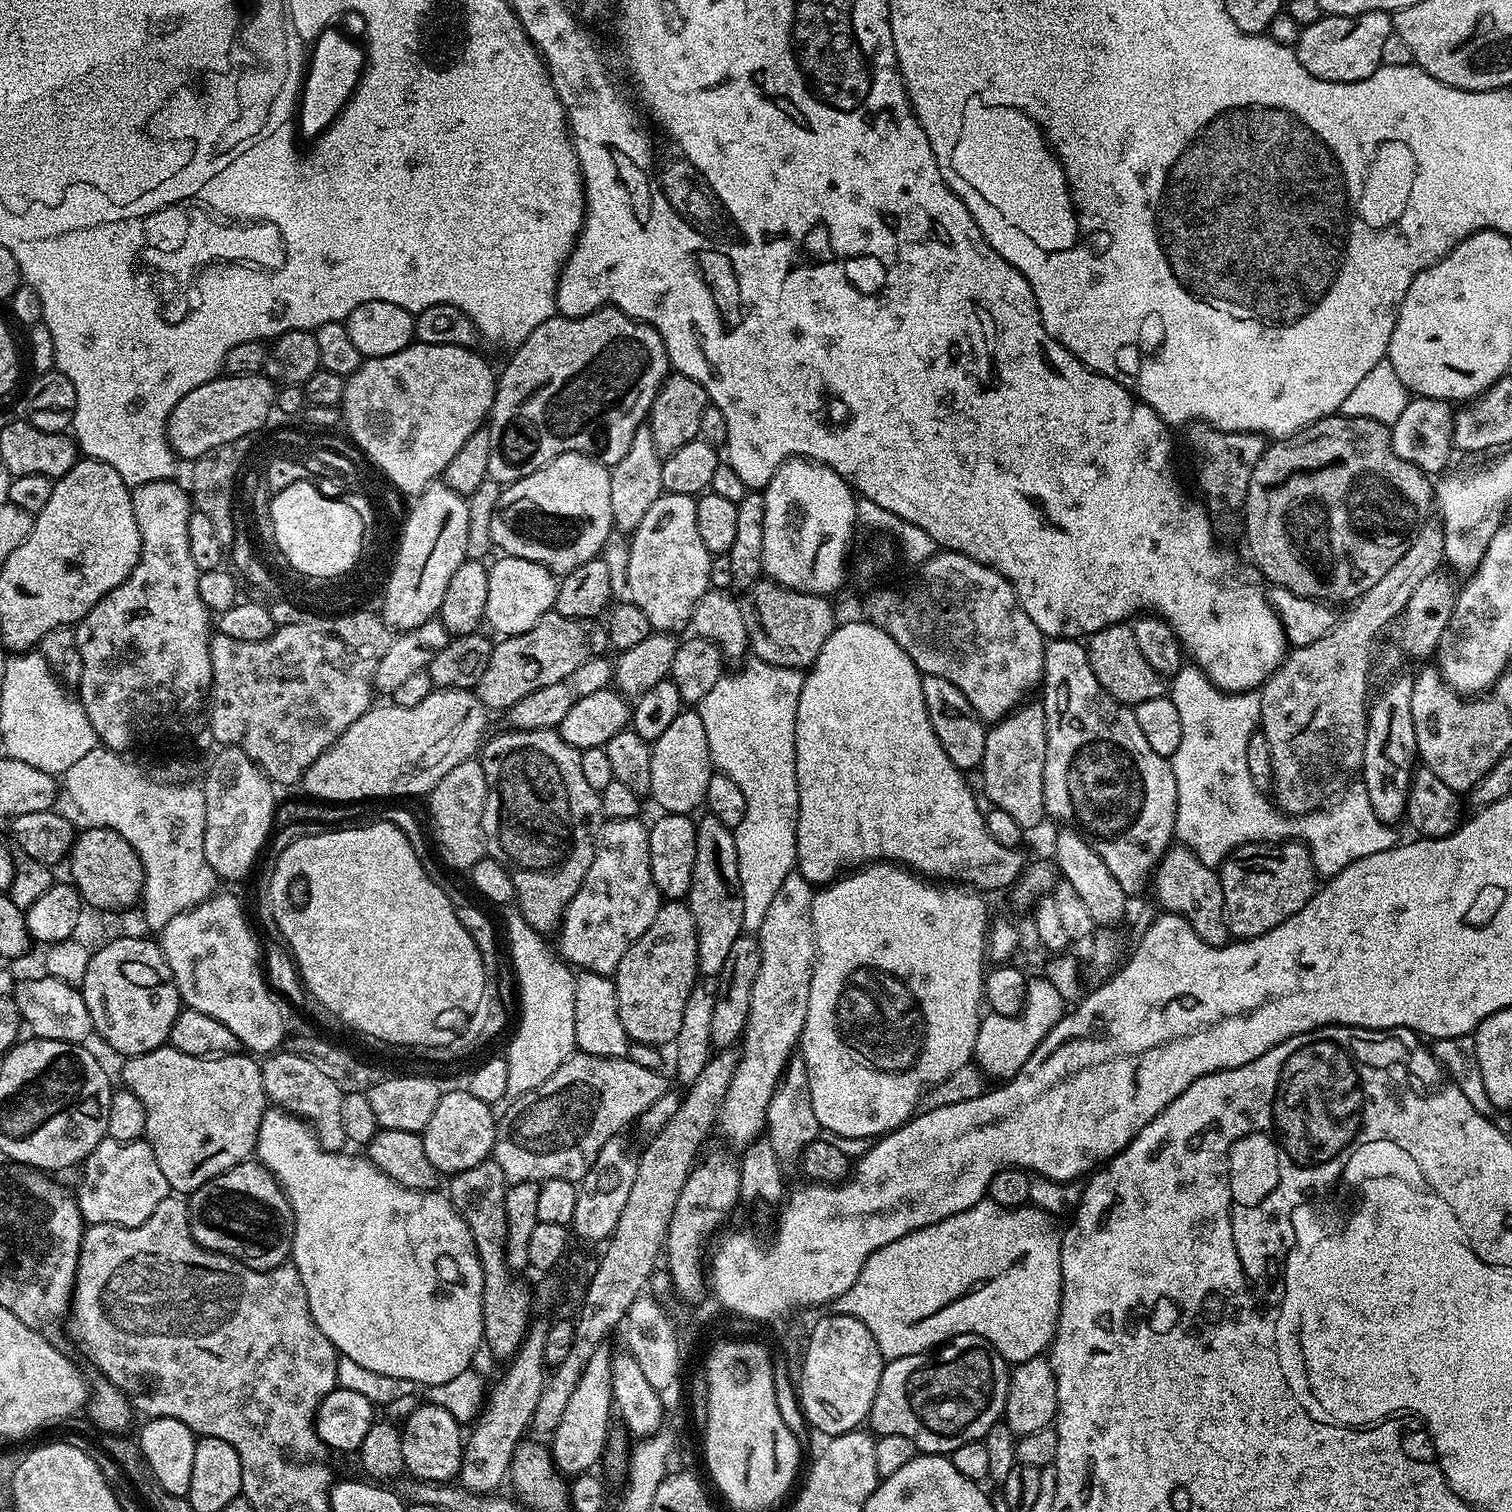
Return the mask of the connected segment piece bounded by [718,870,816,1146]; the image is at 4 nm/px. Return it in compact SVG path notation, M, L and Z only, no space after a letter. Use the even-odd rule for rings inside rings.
M791 871L771 899L758 933L760 965L758 978L754 978L754 991L750 994L750 1014L748 1015L748 1028L752 1030L745 1031L742 1037L742 1043L738 1048L737 1068L730 1080L729 1089L726 1090L725 1100L720 1106L718 1119L719 1131L724 1131L737 1146L752 1143L765 1131L770 1098L774 1098L774 1090L778 1086L780 1075L797 1051L802 1026L806 1022L806 1006L810 1006L810 978L816 961L816 943L812 925L813 891L813 884L806 882L806 878L802 878L800 872Z

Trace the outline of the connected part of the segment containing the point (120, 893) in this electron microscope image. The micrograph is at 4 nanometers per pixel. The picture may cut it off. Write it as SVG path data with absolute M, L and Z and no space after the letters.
M110 827L83 829L72 841L72 851L67 864L72 871L71 883L76 885L76 889L80 891L80 899L87 907L119 912L131 909L128 908L131 904L141 903L144 894L144 867L134 846L130 846L130 842L126 842L126 838L122 838L121 834L116 833L114 829Z

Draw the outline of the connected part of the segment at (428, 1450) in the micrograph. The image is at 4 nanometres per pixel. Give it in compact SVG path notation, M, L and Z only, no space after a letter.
M420 1402L412 1414L402 1422L402 1462L404 1472L413 1481L447 1484L455 1481L460 1475L465 1433L460 1433L462 1424L455 1420L450 1410L431 1402Z

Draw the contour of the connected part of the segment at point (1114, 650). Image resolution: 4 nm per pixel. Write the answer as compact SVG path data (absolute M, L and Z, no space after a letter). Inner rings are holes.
M1131 623L1111 624L1092 633L1087 637L1086 647L1090 666L1094 670L1094 678L1098 678L1100 685L1119 704L1135 706L1150 698L1165 695L1165 677L1159 676L1154 670L1154 666L1150 666L1150 662L1146 662L1146 658L1142 658L1142 650L1138 650L1138 642L1134 642L1134 630Z

